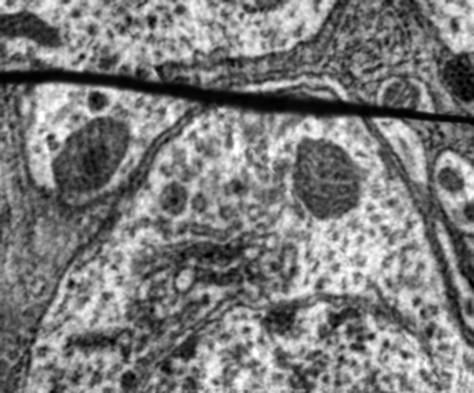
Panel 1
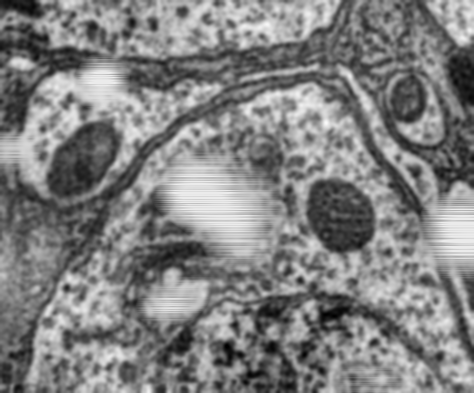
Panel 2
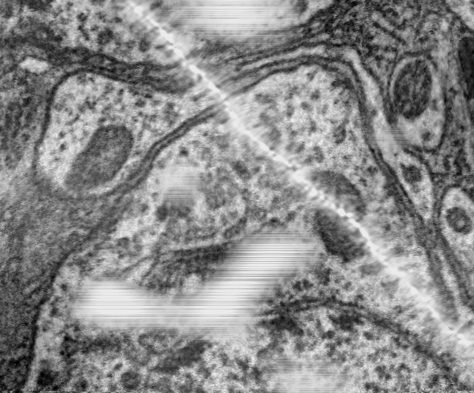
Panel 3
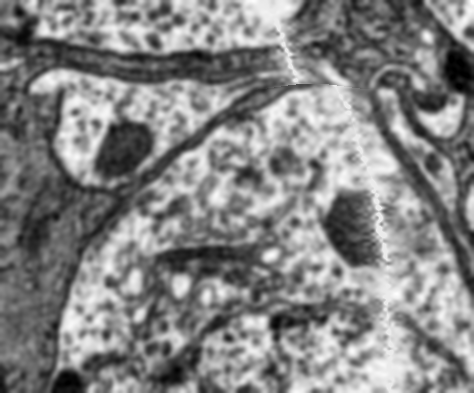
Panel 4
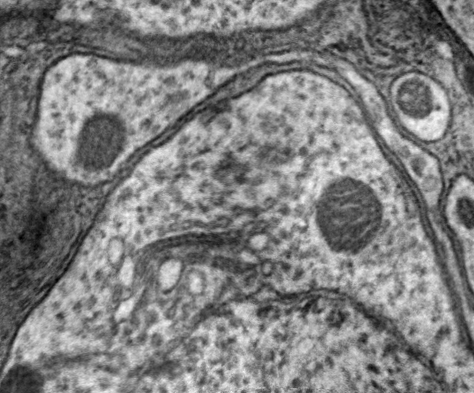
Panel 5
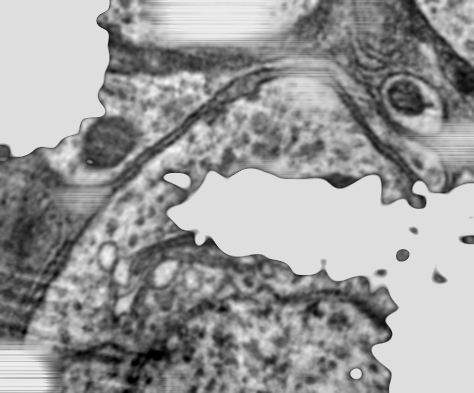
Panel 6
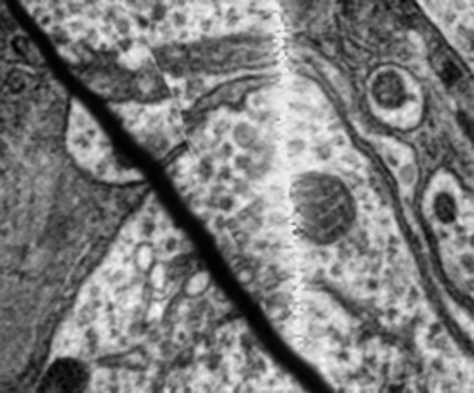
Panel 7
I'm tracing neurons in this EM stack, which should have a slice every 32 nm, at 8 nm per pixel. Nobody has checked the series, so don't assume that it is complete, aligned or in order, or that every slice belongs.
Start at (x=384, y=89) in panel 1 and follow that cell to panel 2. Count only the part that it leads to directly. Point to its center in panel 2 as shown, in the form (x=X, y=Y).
(x=414, y=107)

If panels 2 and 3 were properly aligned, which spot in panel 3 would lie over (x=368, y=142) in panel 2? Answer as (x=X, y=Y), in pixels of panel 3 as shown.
(x=369, y=138)

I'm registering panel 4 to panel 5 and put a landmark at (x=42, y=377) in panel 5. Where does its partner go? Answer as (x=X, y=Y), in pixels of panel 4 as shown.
(x=87, y=378)

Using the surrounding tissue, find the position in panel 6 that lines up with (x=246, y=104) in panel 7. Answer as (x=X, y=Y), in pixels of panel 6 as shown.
(x=261, y=94)

